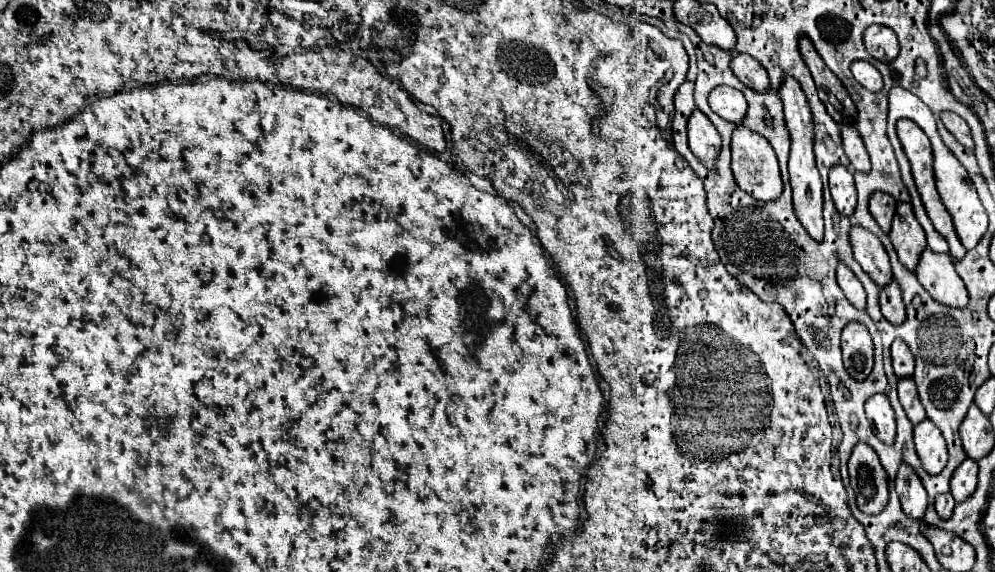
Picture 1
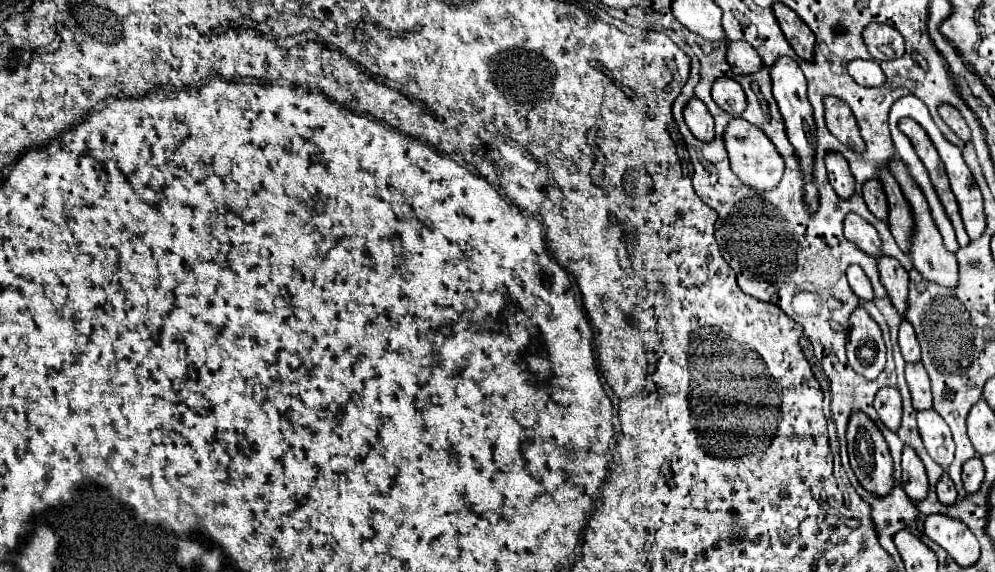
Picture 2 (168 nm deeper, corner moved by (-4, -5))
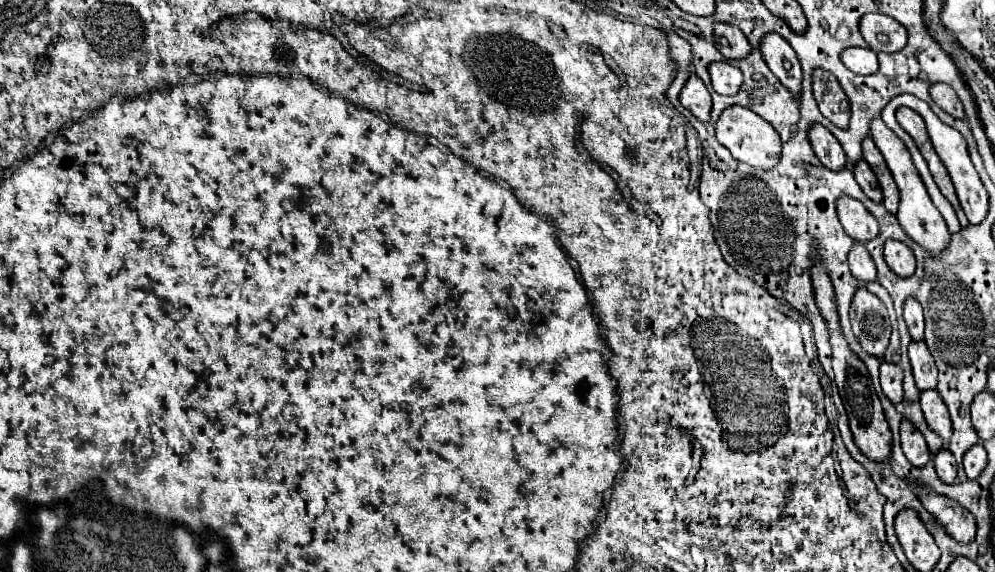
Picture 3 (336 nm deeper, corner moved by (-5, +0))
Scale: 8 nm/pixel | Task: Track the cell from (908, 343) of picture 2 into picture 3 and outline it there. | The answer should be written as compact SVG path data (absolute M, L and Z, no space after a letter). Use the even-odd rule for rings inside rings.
M905 300L903 318L907 324L907 330L911 334L911 340L921 342L923 340L923 310L917 300Z

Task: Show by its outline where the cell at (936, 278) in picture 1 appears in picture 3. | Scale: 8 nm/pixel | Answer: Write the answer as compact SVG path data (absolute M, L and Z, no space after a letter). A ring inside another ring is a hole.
M873 120L871 122L871 138L873 142L877 144L877 148L881 150L897 186L899 186L899 192L901 192L901 204L899 204L899 212L897 212L897 220L901 224L901 228L905 230L905 234L915 240L921 248L925 248L927 252L931 252L933 256L935 254L941 254L949 242L951 242L951 234L947 230L947 224L943 220L943 216L939 214L939 210L935 208L935 204L931 202L931 198L927 196L927 188L911 160L911 154L909 150L901 144L901 140L883 124L883 120Z

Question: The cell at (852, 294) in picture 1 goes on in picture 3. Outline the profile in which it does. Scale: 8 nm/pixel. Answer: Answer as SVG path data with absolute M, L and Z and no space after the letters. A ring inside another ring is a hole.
M857 242L853 246L853 250L849 252L849 268L851 268L851 274L861 282L875 282L877 280L875 264L873 264L869 252L865 250L863 242Z

